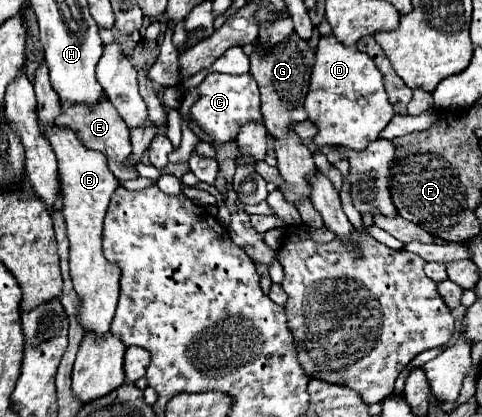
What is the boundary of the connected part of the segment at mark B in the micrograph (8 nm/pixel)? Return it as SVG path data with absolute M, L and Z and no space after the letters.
M37 122L39 130L49 140L57 162L59 162L59 184L61 184L61 198L63 198L63 216L67 224L67 238L69 238L69 266L71 266L71 280L73 288L79 296L79 310L77 322L83 330L95 336L105 336L109 332L117 298L119 298L119 278L121 270L117 264L107 262L101 252L101 232L103 232L103 218L107 212L107 204L119 180L111 174L107 166L107 158L103 154L83 148L77 136L63 128L63 126L45 126Z

